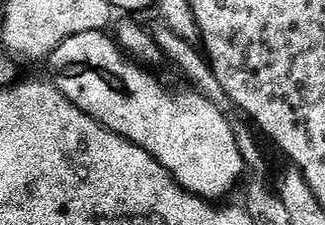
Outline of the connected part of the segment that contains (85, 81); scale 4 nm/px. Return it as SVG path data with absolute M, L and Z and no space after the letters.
M84 31L80 35L72 35L72 39L64 39L64 43L60 45L48 58L48 66L54 72L52 77L53 84L58 86L58 90L63 93L68 100L76 106L80 111L84 111L93 121L99 121L106 129L111 129L116 135L120 135L124 139L128 139L133 145L139 145L140 148L148 151L157 159L182 185L189 193L195 193L198 197L204 197L211 203L221 202L221 197L226 197L238 185L238 180L243 180L244 174L247 172L246 163L241 157L240 146L237 143L236 127L229 121L227 114L223 112L220 107L213 106L205 94L195 91L193 88L182 89L179 93L173 93L164 82L158 77L153 77L149 73L149 68L143 67L139 62L135 61L133 57L129 56L120 46L117 40L109 32L103 31L97 33L96 31Z

